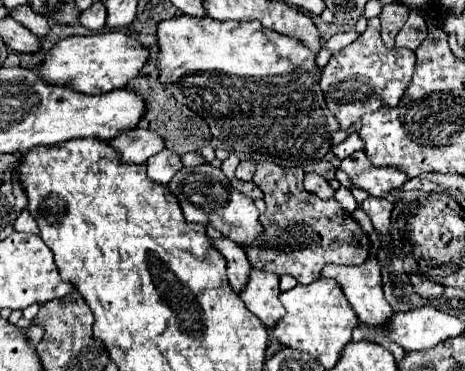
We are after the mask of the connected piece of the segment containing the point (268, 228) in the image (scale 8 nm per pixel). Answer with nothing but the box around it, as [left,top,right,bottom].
[245,161,371,285]

